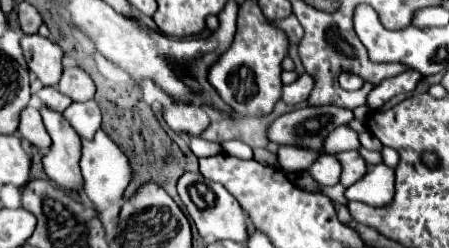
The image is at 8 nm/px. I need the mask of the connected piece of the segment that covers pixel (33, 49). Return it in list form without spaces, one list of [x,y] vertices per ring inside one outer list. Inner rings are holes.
[[[23,35],[21,49],[23,49],[23,59],[27,69],[41,81],[41,85],[55,87],[63,71],[61,47],[41,35]]]

